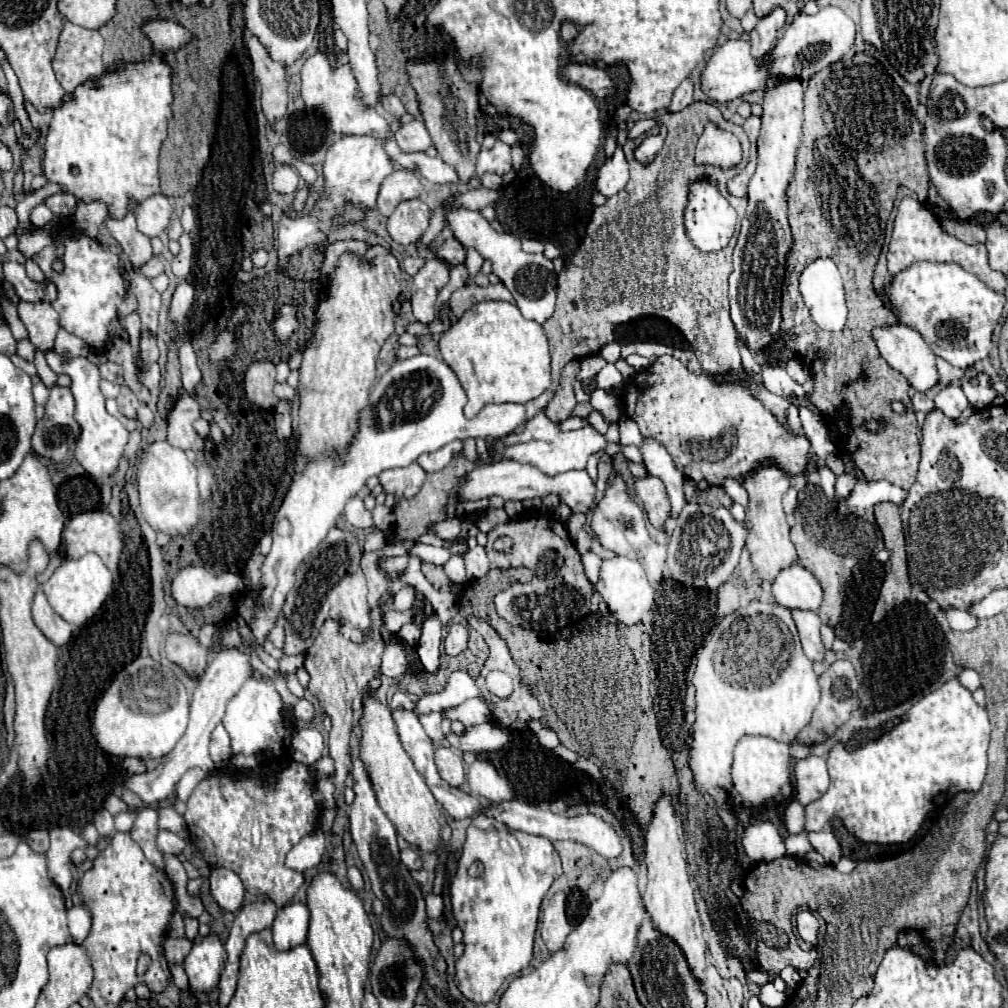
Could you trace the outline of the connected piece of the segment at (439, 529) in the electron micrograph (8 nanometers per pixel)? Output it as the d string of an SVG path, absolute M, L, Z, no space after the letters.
M447 517L447 519L437 521L435 525L431 525L429 531L433 531L433 533L435 533L439 539L443 539L443 541L451 541L451 539L459 537L459 533L461 533L461 519L457 519L457 517Z

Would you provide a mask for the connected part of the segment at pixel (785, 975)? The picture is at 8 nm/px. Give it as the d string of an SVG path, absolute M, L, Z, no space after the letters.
M785 967L785 969L781 971L781 979L783 979L791 989L799 987L799 983L801 983L799 971L797 971L797 969L793 969L793 967Z

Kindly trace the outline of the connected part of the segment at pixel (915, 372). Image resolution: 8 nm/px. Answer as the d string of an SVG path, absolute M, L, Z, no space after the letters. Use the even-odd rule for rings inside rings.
M907 325L877 327L877 329L873 329L873 339L875 339L883 359L889 363L889 367L899 371L909 381L909 385L913 385L917 391L927 391L939 383L939 373L937 373L937 365L935 365L937 357L919 331L915 331Z

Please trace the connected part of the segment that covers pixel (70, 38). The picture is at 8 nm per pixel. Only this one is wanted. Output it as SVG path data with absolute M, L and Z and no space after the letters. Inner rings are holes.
M69 21L63 23L57 53L53 57L53 69L67 97L73 97L75 87L83 81L103 75L101 53L103 37L99 31L83 29Z

